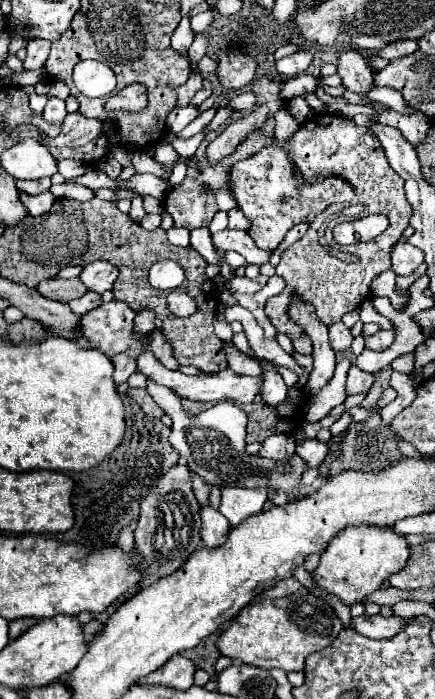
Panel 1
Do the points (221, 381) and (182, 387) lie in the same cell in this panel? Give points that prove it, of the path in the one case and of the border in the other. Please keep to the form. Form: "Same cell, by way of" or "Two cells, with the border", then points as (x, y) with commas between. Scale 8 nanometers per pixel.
Same cell, by way of (201, 388)

